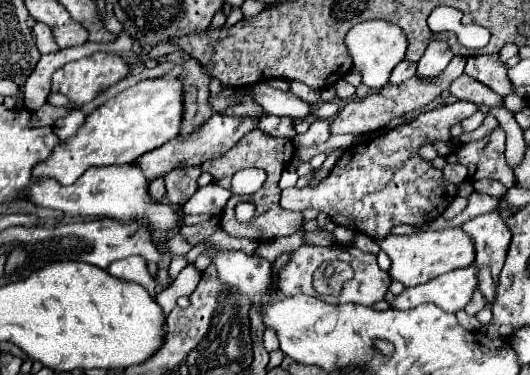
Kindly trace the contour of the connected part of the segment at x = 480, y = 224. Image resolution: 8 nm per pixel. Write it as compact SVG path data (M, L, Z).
M498 211L478 215L462 225L462 231L474 241L476 263L478 263L478 289L488 305L496 299L498 277L506 259L506 251L510 245L510 231L506 223L498 215Z

